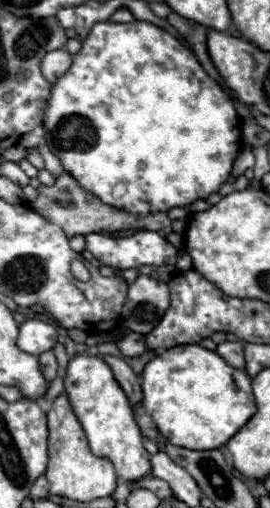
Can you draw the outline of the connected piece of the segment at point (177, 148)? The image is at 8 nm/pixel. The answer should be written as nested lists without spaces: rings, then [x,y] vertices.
[[[133,20],[133,22],[97,22],[89,36],[83,40],[81,50],[73,56],[71,68],[51,86],[51,94],[45,102],[45,118],[43,118],[43,128],[45,128],[45,144],[51,148],[51,152],[61,160],[63,168],[67,174],[71,174],[83,190],[95,194],[103,204],[115,206],[117,210],[127,210],[129,214],[155,214],[155,212],[169,212],[171,208],[183,208],[193,204],[195,200],[205,200],[211,194],[219,192],[221,184],[227,182],[233,162],[241,150],[241,120],[233,108],[231,98],[219,88],[219,84],[211,78],[209,74],[201,68],[199,60],[195,54],[183,46],[175,36],[165,32],[163,28],[143,22],[143,20]]]

